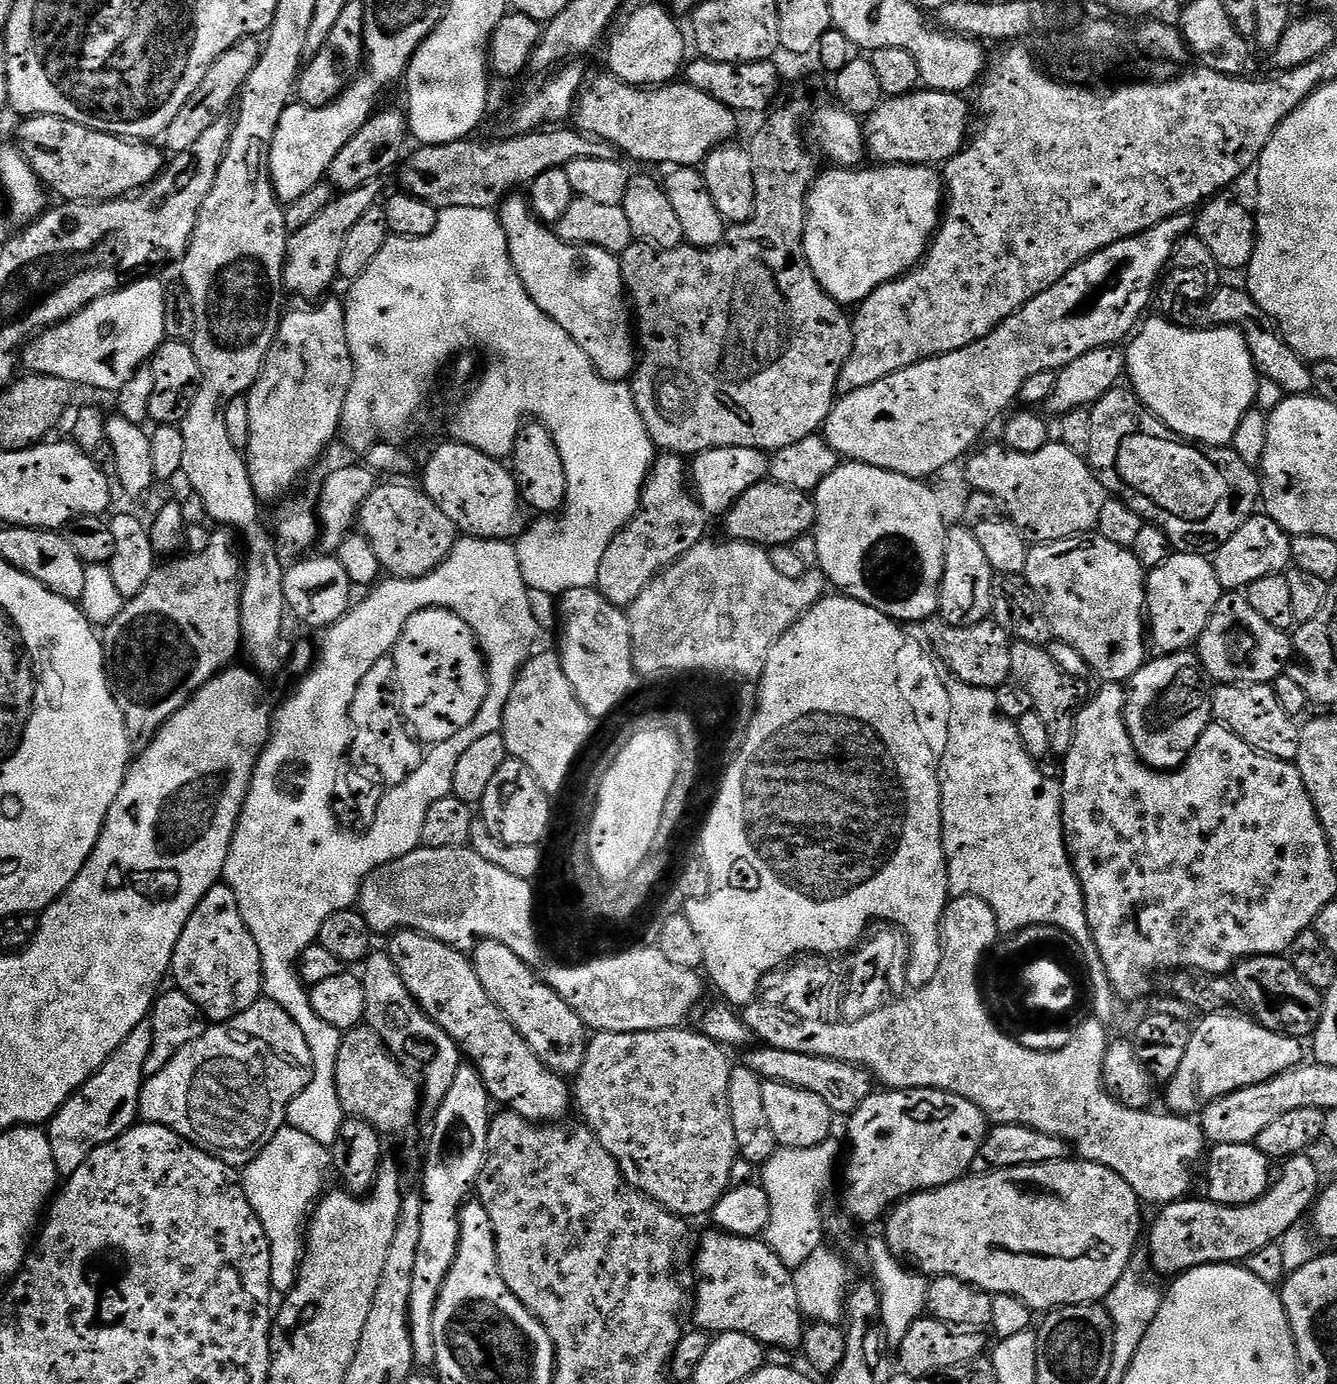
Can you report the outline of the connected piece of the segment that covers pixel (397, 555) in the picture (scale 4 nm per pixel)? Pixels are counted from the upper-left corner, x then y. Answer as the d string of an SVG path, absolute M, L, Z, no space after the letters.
M412 482L377 483L374 494L370 494L370 498L366 498L366 502L360 507L358 524L370 546L374 546L374 554L378 554L381 569L389 577L398 580L421 580L451 554L452 548L458 542L458 533L454 522L450 522L450 518L446 518L446 514L442 514L442 510L434 506L432 499L424 493L423 487L416 485L415 488L408 483Z

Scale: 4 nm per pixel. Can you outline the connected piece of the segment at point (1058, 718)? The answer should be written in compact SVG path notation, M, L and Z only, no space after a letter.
M1021 640L1015 641L1010 650L1010 666L1012 667L1012 679L1016 680L1022 686L1026 686L1031 700L1034 701L1032 710L1038 714L1038 718L1042 718L1042 722L1046 726L1046 731L1050 733L1050 750L1052 751L1052 756L1062 758L1068 753L1070 746L1074 742L1076 714L1082 707L1082 699L1080 700L1081 681L1074 679L1070 674L1066 674L1062 670L1062 666L1058 666L1058 662L1054 662L1054 658L1050 658L1047 647L1039 644L1031 644L1030 642L1022 642Z

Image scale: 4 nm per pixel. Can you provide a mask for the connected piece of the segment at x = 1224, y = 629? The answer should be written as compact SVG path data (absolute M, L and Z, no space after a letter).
M1225 591L1206 630L1202 630L1198 641L1198 655L1205 673L1216 684L1271 684L1273 680L1285 675L1287 668L1284 667L1294 660L1294 644L1288 632L1270 626L1270 622L1266 622L1266 618L1262 618L1262 614L1258 614L1254 606L1250 606L1247 595Z

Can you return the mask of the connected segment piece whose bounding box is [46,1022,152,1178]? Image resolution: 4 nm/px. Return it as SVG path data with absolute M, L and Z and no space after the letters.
M145 1022L134 1026L134 1030L126 1038L126 1042L122 1042L122 1046L118 1046L118 1050L114 1050L111 1058L48 1121L46 1131L50 1150L54 1154L56 1171L61 1177L72 1176L74 1170L78 1170L78 1166L82 1166L82 1162L86 1162L86 1158L90 1158L90 1154L94 1154L94 1150L98 1150L103 1144L108 1144L111 1140L117 1140L123 1132L128 1131L133 1124L137 1123L140 1111L140 1087L146 1079L144 1067L146 1066L146 1057L150 1055L151 1045L151 1023Z

